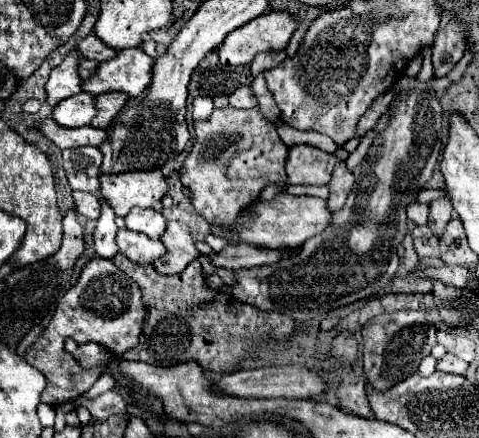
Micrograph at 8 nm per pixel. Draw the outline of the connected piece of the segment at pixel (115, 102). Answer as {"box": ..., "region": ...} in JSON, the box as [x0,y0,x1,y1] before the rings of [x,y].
{"box":[91,93,129,129],"region":[[[103,93],[97,97],[97,115],[91,121],[93,127],[103,127],[107,129],[109,123],[115,119],[115,115],[123,109],[123,105],[127,103],[129,95],[127,93]]]}

